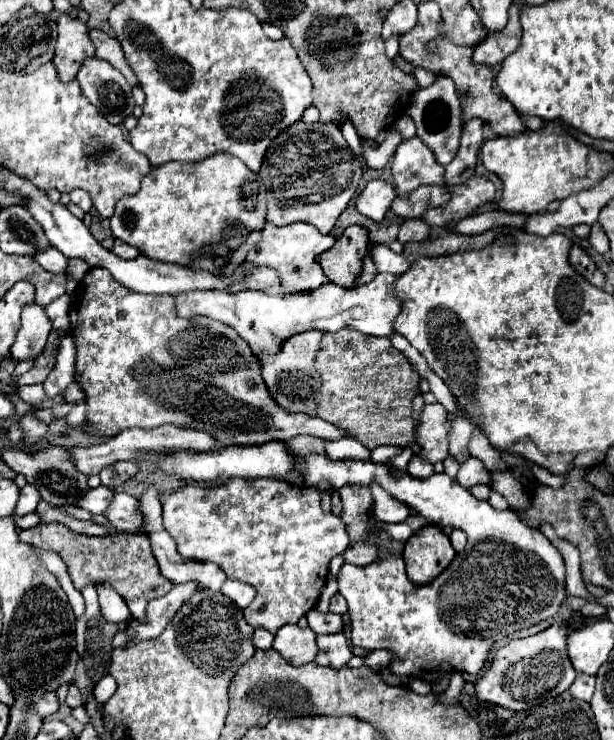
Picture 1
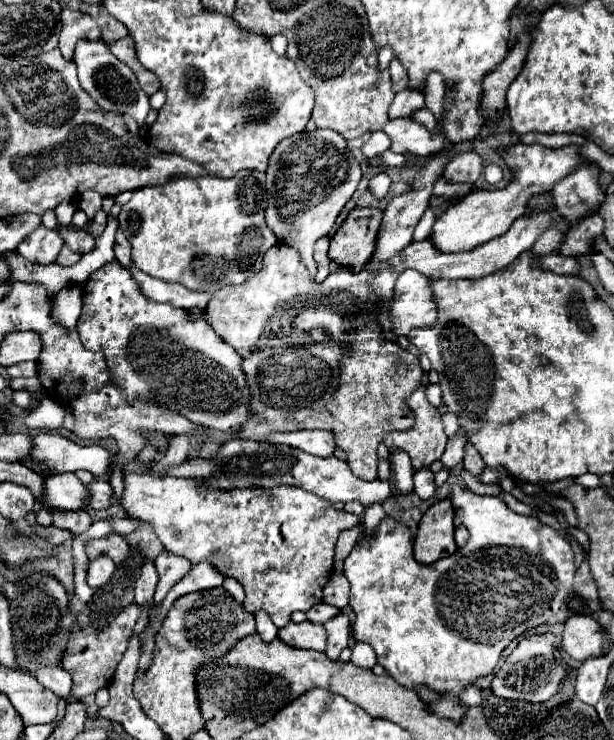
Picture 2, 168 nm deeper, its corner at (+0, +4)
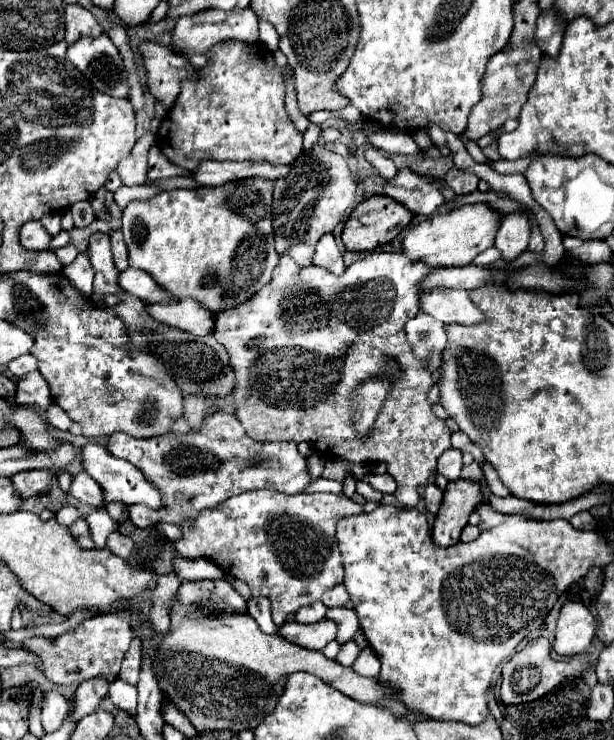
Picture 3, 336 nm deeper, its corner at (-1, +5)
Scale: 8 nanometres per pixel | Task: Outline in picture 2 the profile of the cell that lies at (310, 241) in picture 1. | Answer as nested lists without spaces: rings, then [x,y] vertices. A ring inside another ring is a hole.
[[[324,236],[316,242],[314,246],[314,260],[316,260],[316,266],[318,266],[318,274],[316,274],[316,280],[324,280],[328,274],[330,274],[330,258],[328,258],[328,244],[330,244],[330,238]]]

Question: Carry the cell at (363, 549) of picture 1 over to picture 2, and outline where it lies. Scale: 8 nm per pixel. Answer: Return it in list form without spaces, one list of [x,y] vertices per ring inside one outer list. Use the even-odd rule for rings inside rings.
[[[370,506],[370,508],[366,508],[366,514],[364,514],[364,526],[368,530],[372,530],[372,528],[376,528],[380,524],[380,520],[384,516],[386,516],[386,512],[384,512],[382,506]]]

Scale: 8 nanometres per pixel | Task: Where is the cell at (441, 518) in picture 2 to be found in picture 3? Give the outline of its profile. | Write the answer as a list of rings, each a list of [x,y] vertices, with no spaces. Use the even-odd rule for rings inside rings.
[[[451,481],[445,487],[441,507],[433,523],[433,543],[439,547],[451,547],[459,541],[461,529],[467,525],[469,515],[481,503],[481,491],[477,483],[471,481]]]

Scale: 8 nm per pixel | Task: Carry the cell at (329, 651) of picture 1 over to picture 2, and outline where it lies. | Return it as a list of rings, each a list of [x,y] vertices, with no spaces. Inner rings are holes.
[[[338,614],[334,618],[330,618],[330,622],[324,624],[326,632],[328,632],[328,648],[326,648],[326,656],[330,660],[336,660],[338,654],[348,646],[348,638],[350,638],[350,620],[346,614]]]

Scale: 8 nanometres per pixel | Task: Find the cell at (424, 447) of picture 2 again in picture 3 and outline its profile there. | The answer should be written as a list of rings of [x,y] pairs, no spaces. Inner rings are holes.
[[[379,251],[379,253],[369,253],[365,259],[361,261],[355,261],[351,267],[345,269],[343,275],[333,275],[331,271],[325,271],[325,269],[319,269],[319,267],[299,267],[295,265],[295,261],[291,261],[291,257],[287,253],[283,253],[279,257],[279,265],[275,267],[273,271],[273,279],[269,285],[265,285],[263,289],[259,289],[249,301],[233,307],[233,309],[227,309],[227,311],[219,311],[217,317],[215,317],[215,329],[213,329],[213,335],[215,339],[227,347],[229,351],[229,359],[231,359],[231,365],[235,369],[235,375],[237,375],[237,389],[233,393],[233,399],[235,399],[235,417],[241,421],[243,429],[247,431],[247,435],[255,441],[295,441],[295,443],[301,443],[301,441],[307,441],[311,443],[317,451],[321,453],[333,453],[337,457],[343,457],[351,463],[377,463],[377,461],[385,461],[387,463],[387,471],[389,475],[397,481],[397,489],[395,489],[395,499],[403,505],[403,507],[417,507],[419,503],[419,493],[417,493],[417,487],[423,485],[431,471],[437,469],[437,459],[439,455],[451,447],[451,431],[449,427],[445,425],[443,419],[437,419],[431,411],[431,403],[427,401],[427,391],[431,389],[433,385],[433,373],[425,371],[423,363],[415,359],[415,355],[411,353],[411,347],[407,345],[407,339],[405,339],[405,321],[413,319],[417,313],[419,313],[419,283],[421,279],[425,279],[429,273],[433,271],[431,265],[427,265],[425,261],[411,261],[409,257],[405,257],[403,253],[391,253],[391,251]],[[387,359],[395,359],[399,365],[401,365],[401,371],[403,371],[403,379],[399,383],[393,385],[391,389],[391,395],[385,399],[383,403],[383,411],[379,415],[379,419],[375,421],[371,433],[369,433],[369,439],[359,439],[359,435],[353,431],[353,425],[351,425],[351,411],[349,411],[349,397],[353,393],[353,389],[365,381],[367,377],[375,377],[381,367],[385,365]]]

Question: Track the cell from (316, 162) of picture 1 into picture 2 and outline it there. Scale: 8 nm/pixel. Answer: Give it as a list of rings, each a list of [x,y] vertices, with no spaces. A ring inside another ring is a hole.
[[[318,128],[314,132],[294,134],[282,140],[270,158],[266,172],[266,224],[276,234],[278,242],[300,252],[312,280],[317,273],[312,248],[316,240],[330,234],[336,216],[356,192],[360,178],[362,170],[356,156],[348,150],[346,140],[334,130]]]

